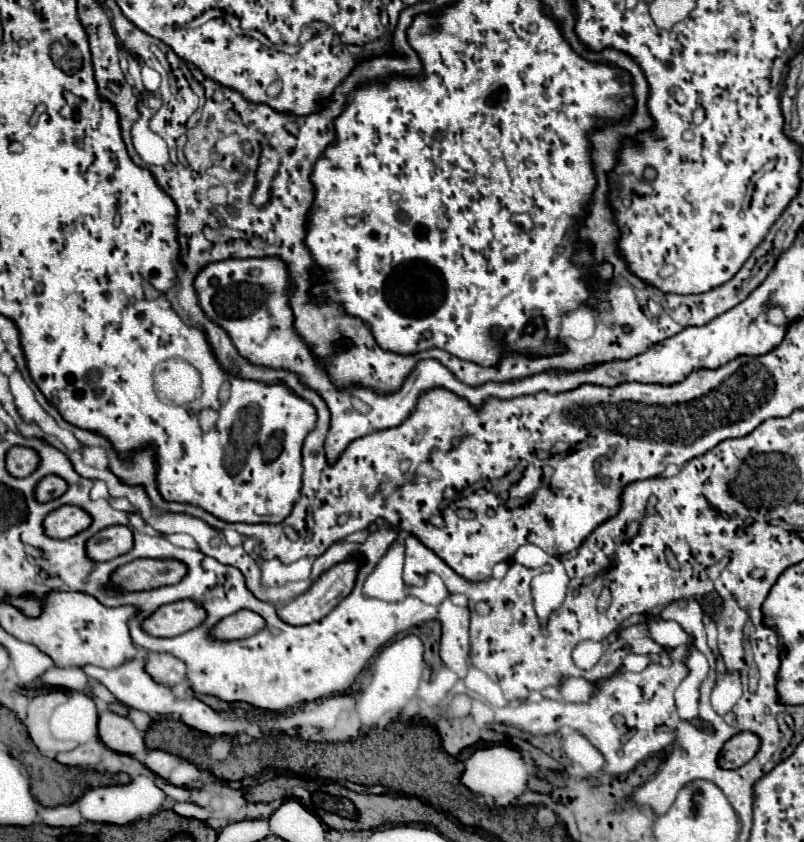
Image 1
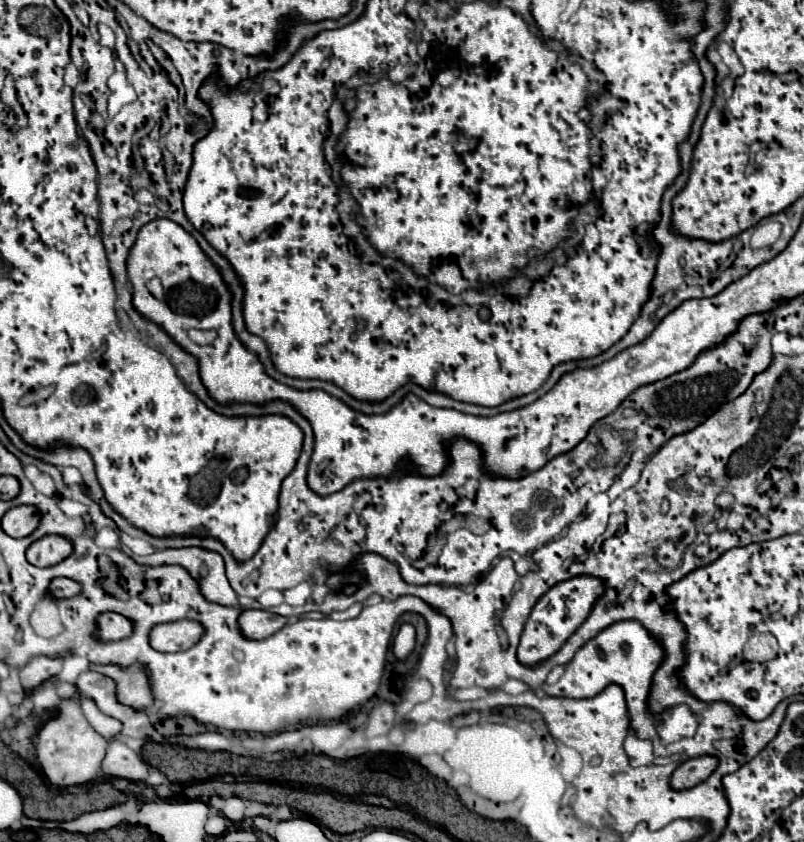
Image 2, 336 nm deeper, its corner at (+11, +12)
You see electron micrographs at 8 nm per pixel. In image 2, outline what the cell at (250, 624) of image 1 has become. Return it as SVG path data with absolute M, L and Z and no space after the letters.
M181 619L181 621L153 627L149 641L153 649L163 653L173 653L173 651L185 651L193 647L195 643L199 643L203 633L205 633L205 627L201 627L201 623L191 619Z

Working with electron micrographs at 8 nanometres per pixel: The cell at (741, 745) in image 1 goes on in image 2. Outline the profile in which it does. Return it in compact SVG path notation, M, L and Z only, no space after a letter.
M701 755L701 757L691 757L683 761L673 777L671 777L671 787L673 789L689 789L705 781L719 765L719 759L713 755Z

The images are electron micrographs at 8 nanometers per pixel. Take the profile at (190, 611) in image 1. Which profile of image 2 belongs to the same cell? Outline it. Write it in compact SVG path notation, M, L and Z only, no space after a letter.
M111 611L101 613L97 617L97 623L99 623L99 637L103 641L119 641L133 633L133 621Z

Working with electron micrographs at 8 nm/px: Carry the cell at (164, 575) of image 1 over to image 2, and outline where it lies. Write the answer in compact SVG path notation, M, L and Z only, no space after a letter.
M57 577L51 581L49 591L55 599L67 599L67 597L75 597L81 593L81 583L73 581L73 579L65 579L65 577Z

